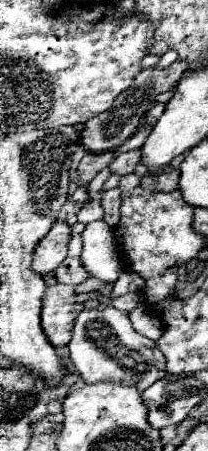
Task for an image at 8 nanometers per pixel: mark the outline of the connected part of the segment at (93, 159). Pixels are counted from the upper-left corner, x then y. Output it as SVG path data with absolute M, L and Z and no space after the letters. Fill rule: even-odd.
M113 151L105 153L87 153L77 169L77 179L79 183L89 183L103 167L107 167L113 161Z

